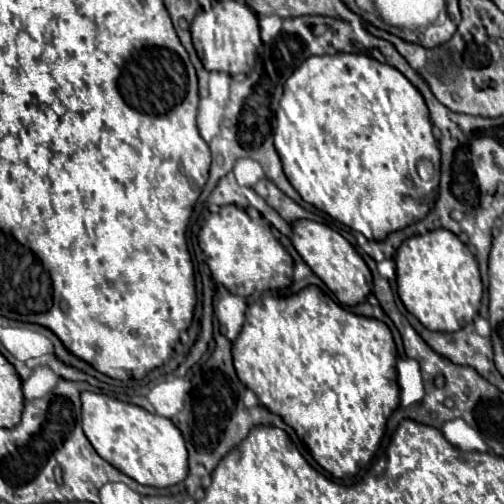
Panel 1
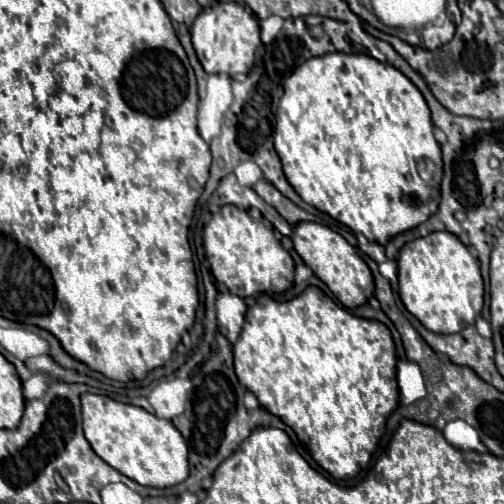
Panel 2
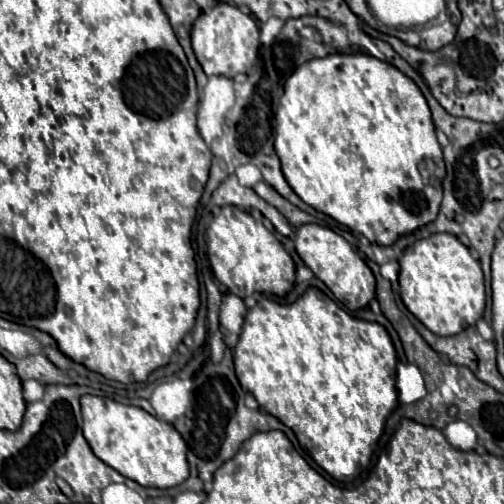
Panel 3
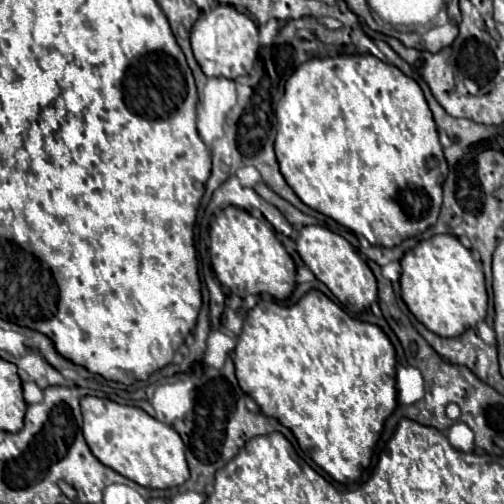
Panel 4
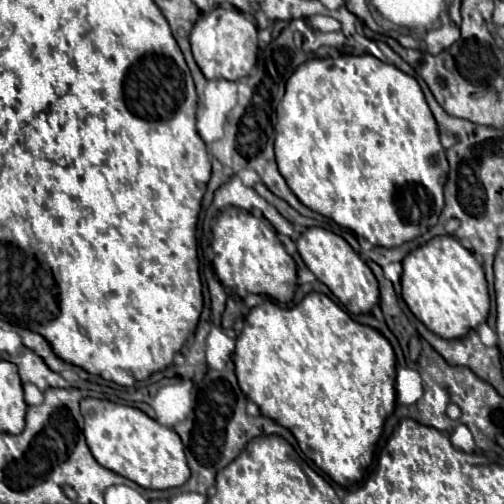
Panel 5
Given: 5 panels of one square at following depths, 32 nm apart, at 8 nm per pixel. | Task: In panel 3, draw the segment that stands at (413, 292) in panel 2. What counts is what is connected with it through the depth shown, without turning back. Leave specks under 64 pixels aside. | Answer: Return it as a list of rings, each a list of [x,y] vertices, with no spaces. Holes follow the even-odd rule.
[[[448,232],[432,234],[408,246],[400,260],[400,298],[406,308],[430,330],[440,336],[452,336],[482,318],[486,304],[484,276],[470,250]]]

